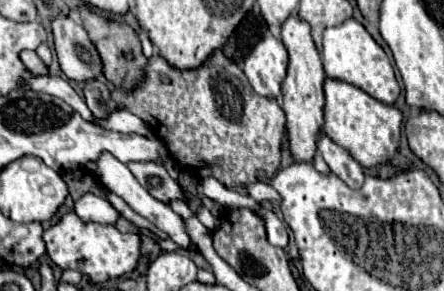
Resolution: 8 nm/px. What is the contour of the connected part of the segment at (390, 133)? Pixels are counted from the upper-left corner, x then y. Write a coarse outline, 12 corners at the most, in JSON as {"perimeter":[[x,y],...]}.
{"perimeter":[[325,79],[323,133],[365,169],[389,163],[401,111]]}

